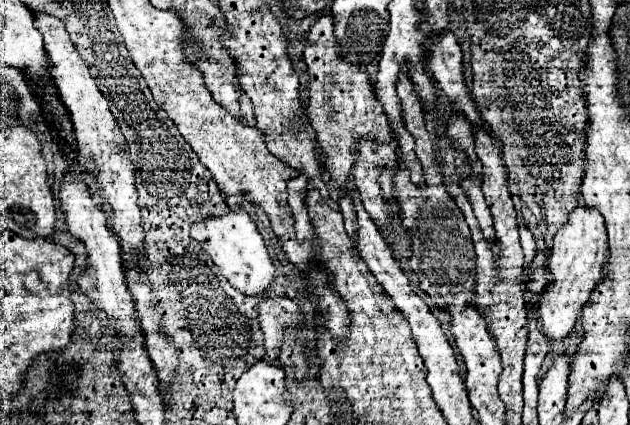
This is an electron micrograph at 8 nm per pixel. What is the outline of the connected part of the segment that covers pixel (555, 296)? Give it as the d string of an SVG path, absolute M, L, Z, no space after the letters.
M584 204L576 206L574 212L568 216L566 224L554 234L554 246L548 268L552 270L556 282L548 286L548 290L542 294L536 306L542 318L542 330L552 342L566 338L574 328L578 314L582 312L596 284L600 284L602 280L606 254L608 254L608 238L602 214L596 208L588 208Z

